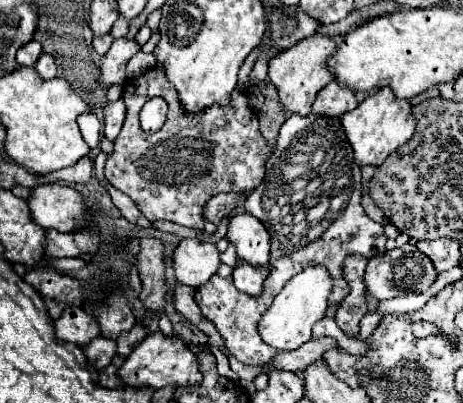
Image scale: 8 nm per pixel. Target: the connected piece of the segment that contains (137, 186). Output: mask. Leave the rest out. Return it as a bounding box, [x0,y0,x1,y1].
[105,66,271,230]

